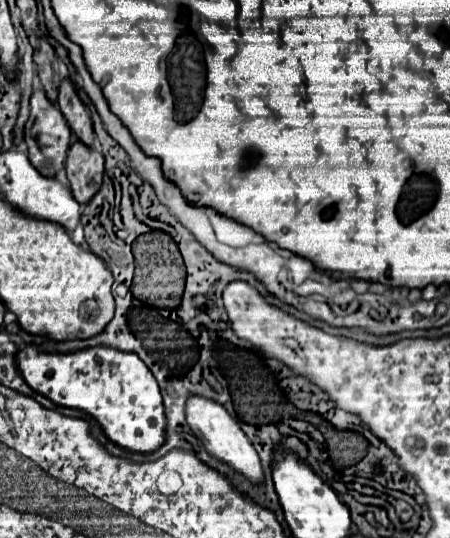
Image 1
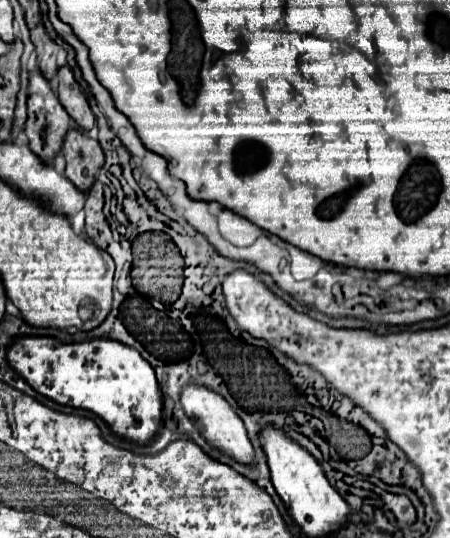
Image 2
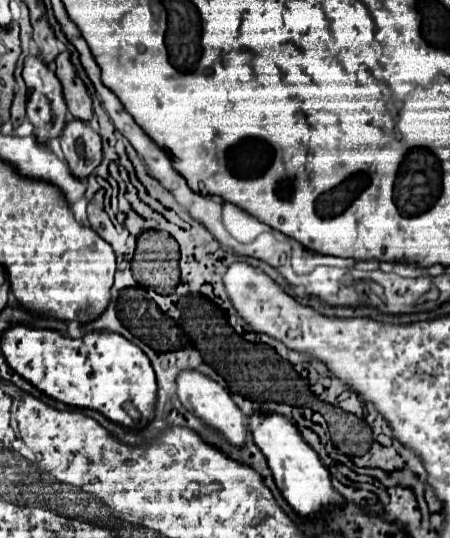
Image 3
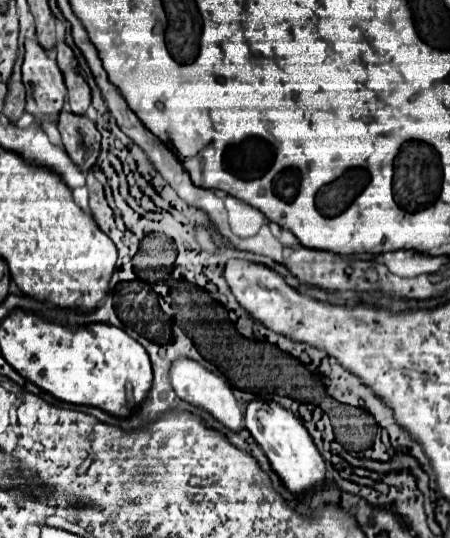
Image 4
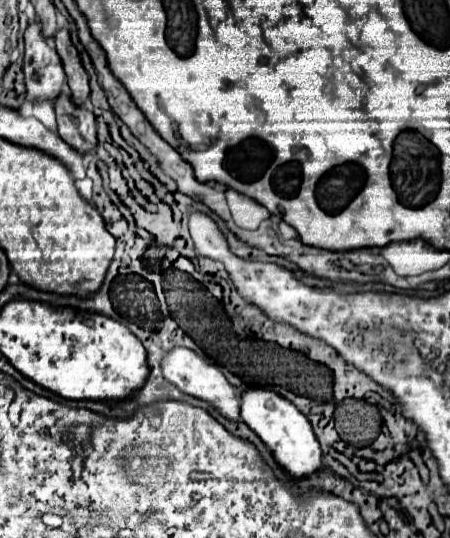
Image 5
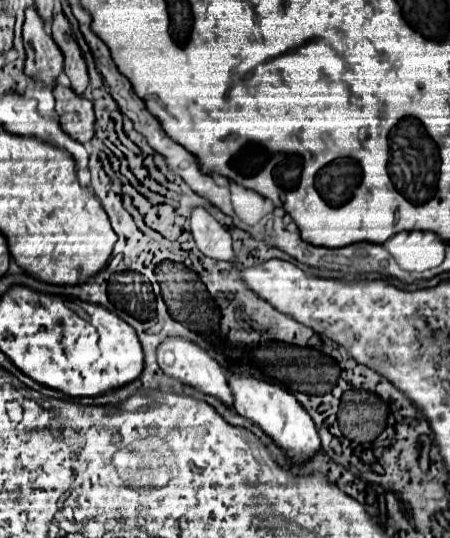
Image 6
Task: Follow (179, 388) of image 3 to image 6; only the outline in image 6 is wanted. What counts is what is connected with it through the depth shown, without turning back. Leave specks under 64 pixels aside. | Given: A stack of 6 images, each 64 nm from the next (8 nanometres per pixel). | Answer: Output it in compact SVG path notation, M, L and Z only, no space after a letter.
M168 336L160 346L158 346L158 364L160 368L168 374L168 376L174 376L194 388L198 388L200 392L204 394L210 394L210 396L216 396L220 398L224 404L232 406L232 396L230 396L230 388L226 384L226 376L224 376L224 370L222 366L208 354L208 350L200 348L196 342L188 340L188 338L182 338L182 336Z

